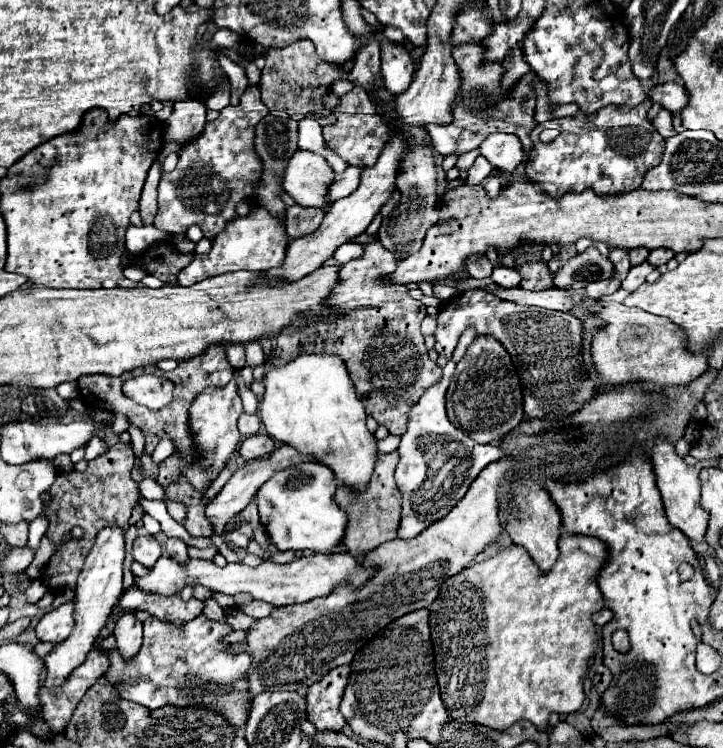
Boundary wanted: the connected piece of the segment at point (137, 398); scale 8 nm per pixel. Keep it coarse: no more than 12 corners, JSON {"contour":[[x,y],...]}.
{"contour":[[146,374],[122,392],[150,410],[170,404],[174,384]]}

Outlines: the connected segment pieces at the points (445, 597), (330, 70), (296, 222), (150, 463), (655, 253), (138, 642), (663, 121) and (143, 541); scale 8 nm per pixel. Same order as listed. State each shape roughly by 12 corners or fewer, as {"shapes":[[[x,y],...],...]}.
{"shapes":[[[512,544],[430,606],[452,718],[506,730],[584,702],[608,550]],[[300,40],[270,48],[260,92],[268,108],[322,114],[322,96],[346,78]],[[294,204],[284,218],[288,238],[318,230],[324,212]],[[143,452],[144,473],[157,480],[158,465],[151,455]],[[668,248],[650,250],[648,262],[656,266],[674,258]],[[126,612],[114,628],[118,652],[132,660],[142,646],[142,622]],[[662,110],[654,118],[654,126],[664,138],[676,134],[672,114]],[[154,536],[134,540],[132,556],[142,566],[154,566],[162,548]]]}

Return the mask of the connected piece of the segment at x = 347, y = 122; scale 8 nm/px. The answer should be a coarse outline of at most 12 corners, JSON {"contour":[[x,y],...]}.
{"contour":[[342,114],[324,142],[352,166],[374,166],[390,128],[380,114]]}

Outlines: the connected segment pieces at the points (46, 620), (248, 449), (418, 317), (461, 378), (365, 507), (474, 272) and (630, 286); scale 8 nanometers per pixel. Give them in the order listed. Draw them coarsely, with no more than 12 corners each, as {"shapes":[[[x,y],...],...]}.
{"shapes":[[[74,604],[44,614],[36,624],[40,642],[58,644],[74,628]],[[262,434],[248,436],[240,444],[240,456],[264,458],[274,450],[274,440]],[[380,242],[340,268],[330,312],[298,316],[274,366],[340,356],[366,414],[406,432],[442,378],[426,306]],[[476,338],[446,392],[450,422],[492,444],[524,418],[520,380]],[[378,454],[366,492],[336,490],[348,514],[342,544],[362,556],[394,540],[398,454]],[[486,256],[466,258],[468,276],[482,280],[492,274]],[[648,262],[632,266],[622,280],[626,292],[646,282],[654,268]]]}

